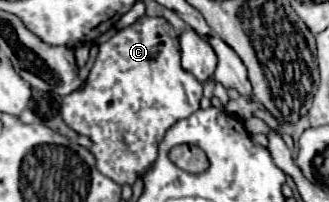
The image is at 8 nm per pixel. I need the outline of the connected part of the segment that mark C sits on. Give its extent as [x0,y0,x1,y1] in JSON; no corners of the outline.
[60,16,202,184]

